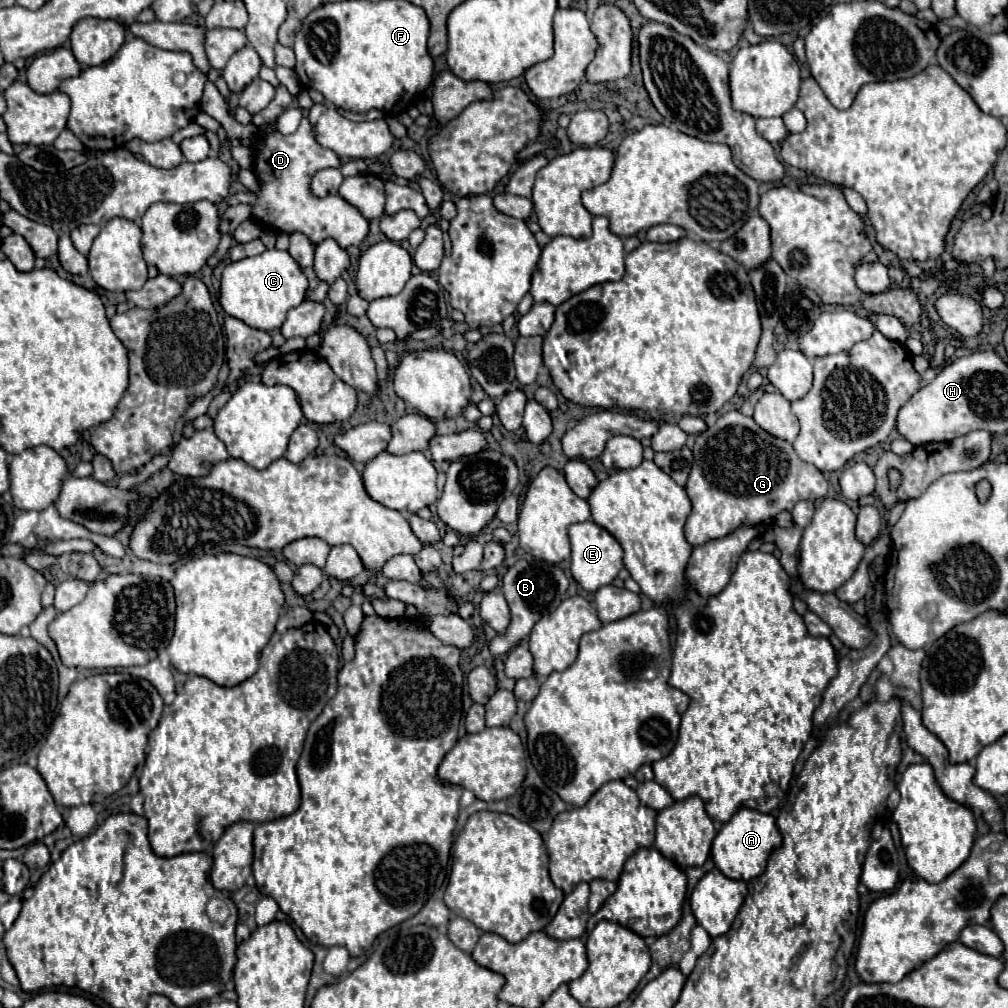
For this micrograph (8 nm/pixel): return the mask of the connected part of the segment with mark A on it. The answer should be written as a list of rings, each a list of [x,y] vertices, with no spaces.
[[[739,809],[731,817],[731,821],[725,823],[723,829],[717,833],[711,847],[711,855],[723,875],[727,875],[729,879],[749,881],[765,871],[769,853],[773,853],[777,845],[781,845],[781,833],[777,833],[777,823],[773,815],[753,809]]]

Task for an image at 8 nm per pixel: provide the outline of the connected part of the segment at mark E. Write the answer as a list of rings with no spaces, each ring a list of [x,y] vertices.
[[[595,521],[573,523],[569,527],[569,539],[571,539],[571,575],[585,591],[595,593],[599,587],[609,585],[617,577],[619,569],[623,567],[623,549],[607,529],[603,529]]]

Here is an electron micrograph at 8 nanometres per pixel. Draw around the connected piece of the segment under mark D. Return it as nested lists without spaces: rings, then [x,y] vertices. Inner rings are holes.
[[[303,117],[299,129],[293,135],[281,135],[279,131],[275,131],[255,141],[255,175],[259,181],[259,191],[235,193],[229,197],[229,205],[249,203],[253,207],[253,217],[259,221],[259,225],[265,227],[267,223],[267,227],[273,231],[301,231],[309,235],[313,243],[321,243],[323,239],[333,237],[343,249],[351,245],[361,245],[369,231],[369,221],[361,215],[361,211],[349,205],[341,195],[327,195],[323,199],[317,199],[309,191],[313,173],[329,167],[329,163],[341,161],[337,153],[321,147],[315,141],[309,119]]]

